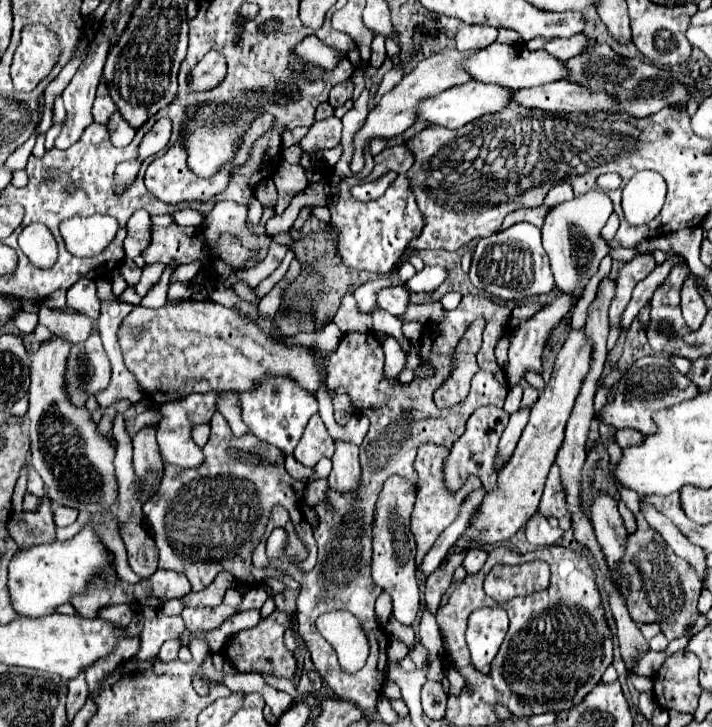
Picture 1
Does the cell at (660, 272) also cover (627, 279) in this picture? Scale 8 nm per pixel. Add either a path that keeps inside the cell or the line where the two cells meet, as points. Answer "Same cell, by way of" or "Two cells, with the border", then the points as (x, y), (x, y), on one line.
Two cells, with the border (621, 326), (624, 310), (630, 303), (634, 288), (657, 266)

